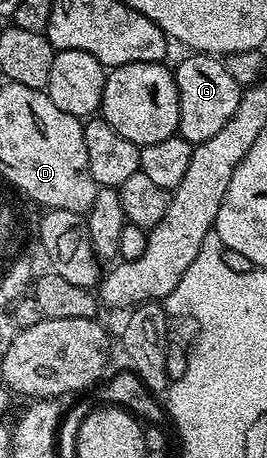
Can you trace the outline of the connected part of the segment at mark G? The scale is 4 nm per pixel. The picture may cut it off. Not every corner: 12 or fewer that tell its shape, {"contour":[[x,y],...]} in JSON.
{"contour":[[191,52],[172,69],[177,136],[196,146],[236,115],[225,60]]}

